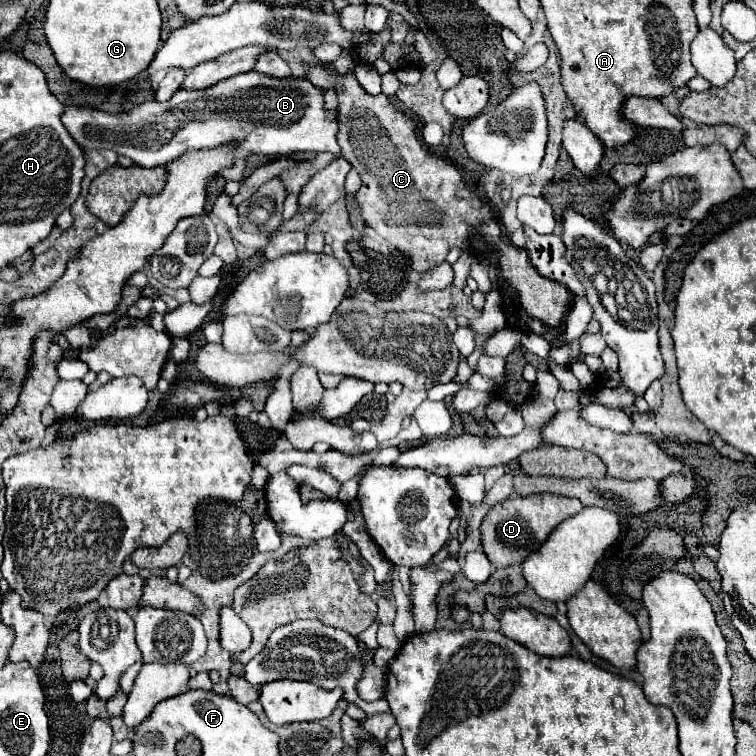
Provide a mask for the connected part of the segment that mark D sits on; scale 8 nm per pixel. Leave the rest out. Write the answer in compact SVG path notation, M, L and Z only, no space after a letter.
M537 493L529 497L511 497L505 501L495 503L483 517L481 523L481 545L489 559L489 563L499 569L513 563L521 563L525 555L529 555L533 549L537 549L547 535L553 531L557 523L561 523L565 517L571 517L581 509L581 501L573 497L553 495L553 493Z

